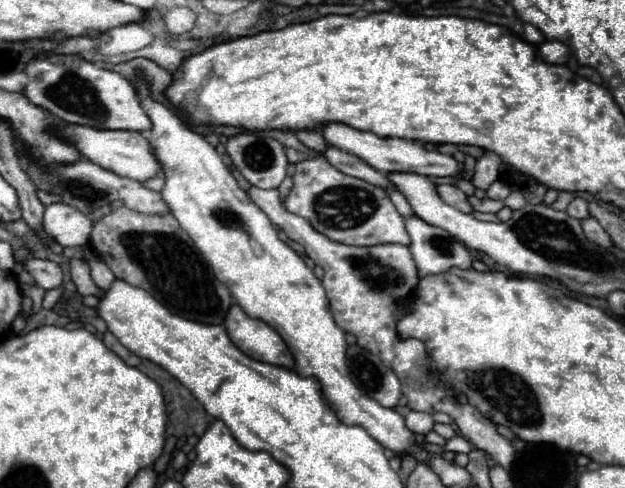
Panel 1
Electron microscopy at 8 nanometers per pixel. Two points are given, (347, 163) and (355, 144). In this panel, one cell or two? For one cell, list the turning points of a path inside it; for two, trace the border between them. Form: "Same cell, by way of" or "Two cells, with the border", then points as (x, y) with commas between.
Two cells, with the border (329, 146), (334, 146), (334, 148), (348, 152), (348, 154), (353, 154), (360, 158), (360, 160), (363, 160), (368, 166), (387, 175)

